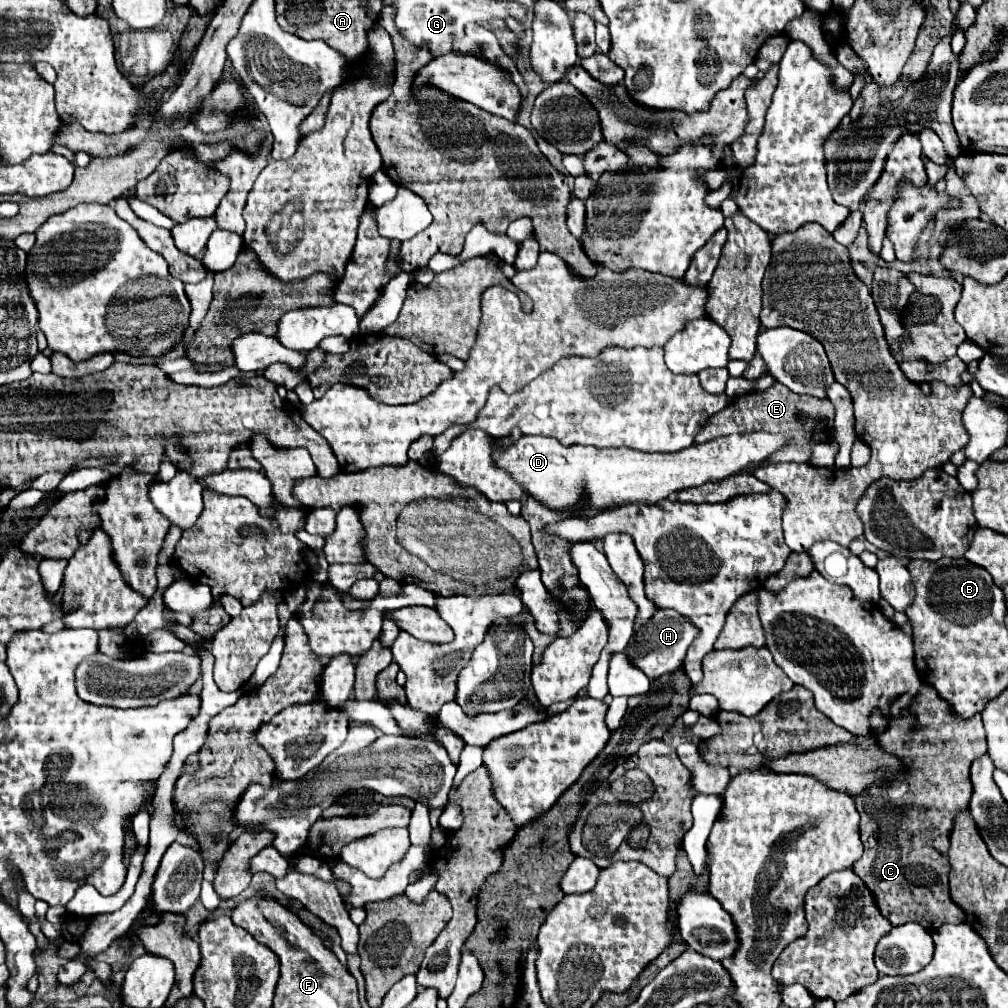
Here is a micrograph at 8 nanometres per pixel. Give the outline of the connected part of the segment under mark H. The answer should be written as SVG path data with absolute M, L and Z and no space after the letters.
M657 609L655 615L651 617L651 621L647 621L647 625L643 625L643 629L639 629L637 639L629 641L629 645L625 647L625 655L649 679L657 679L657 677L671 673L683 665L685 653L697 635L699 635L699 629L695 629L695 625L691 625L677 611Z

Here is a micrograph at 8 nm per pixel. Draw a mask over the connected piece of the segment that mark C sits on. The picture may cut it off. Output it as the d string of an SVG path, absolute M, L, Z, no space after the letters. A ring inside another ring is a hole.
M923 685L909 711L905 711L901 719L893 719L877 741L881 749L905 761L903 765L907 765L911 773L853 797L863 821L859 829L863 835L871 835L861 837L865 853L855 861L853 871L867 889L875 893L875 903L891 925L915 921L935 933L945 923L963 923L963 909L949 897L947 849L953 817L965 811L971 799L969 767L987 751L981 715L957 719L947 701L943 701L931 685ZM903 781L909 785L909 791L903 803L893 807L883 791Z

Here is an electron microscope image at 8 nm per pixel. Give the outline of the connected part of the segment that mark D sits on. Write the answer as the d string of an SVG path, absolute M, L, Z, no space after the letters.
M741 433L711 439L679 453L641 453L633 449L597 449L571 445L563 447L551 437L521 437L507 451L495 455L495 463L507 469L525 493L551 509L561 509L587 499L589 509L605 511L619 503L657 503L675 491L699 487L709 481L723 481L751 463L763 463L767 455L787 443L783 433Z

